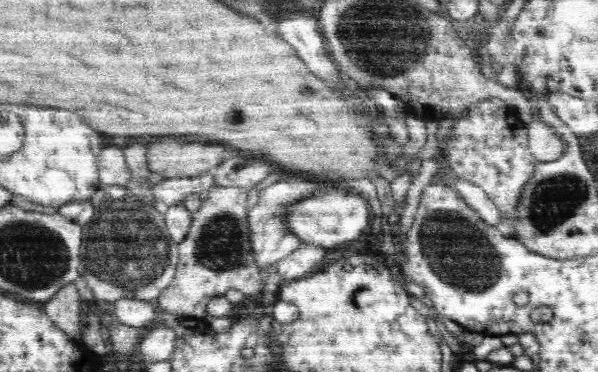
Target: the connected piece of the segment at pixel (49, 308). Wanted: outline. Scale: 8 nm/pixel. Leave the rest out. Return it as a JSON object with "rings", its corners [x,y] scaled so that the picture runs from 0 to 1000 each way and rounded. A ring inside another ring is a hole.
{"rings":[[[124,763],[104,772],[90,798],[74,812],[75,841],[90,876],[130,917],[135,917],[140,887],[137,825],[130,777]]]}

